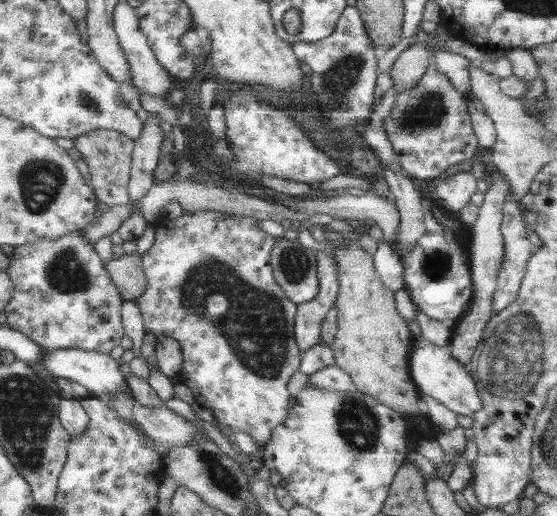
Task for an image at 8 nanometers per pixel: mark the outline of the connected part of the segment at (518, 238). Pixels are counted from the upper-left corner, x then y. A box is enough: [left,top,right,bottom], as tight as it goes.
[492,193,534,316]

